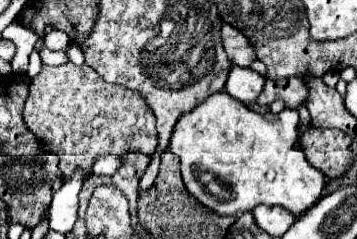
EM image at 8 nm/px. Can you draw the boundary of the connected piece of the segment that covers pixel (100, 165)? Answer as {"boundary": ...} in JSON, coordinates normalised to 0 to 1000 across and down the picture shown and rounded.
{"boundary":[[[289,653],[261,678],[255,720],[272,736],[311,736],[333,703],[333,653]]]}

